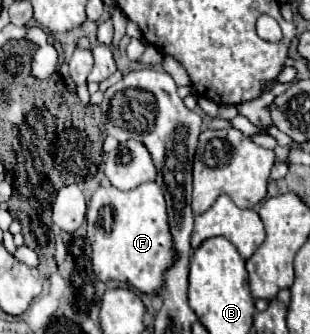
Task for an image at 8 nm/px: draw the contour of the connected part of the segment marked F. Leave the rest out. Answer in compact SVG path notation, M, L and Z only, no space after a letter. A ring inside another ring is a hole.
M156 181L142 183L130 191L100 185L90 197L86 221L92 245L92 269L100 281L126 281L144 293L160 289L164 269L172 265L174 253L164 195Z

